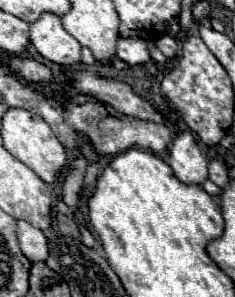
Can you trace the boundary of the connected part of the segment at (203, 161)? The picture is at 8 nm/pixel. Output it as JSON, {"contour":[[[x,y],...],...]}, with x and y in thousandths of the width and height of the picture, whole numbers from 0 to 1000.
{"contour":[[[804,441],[762,448],[736,475],[719,508],[719,556],[745,576],[745,589],[796,623],[855,623],[881,603],[889,542],[855,508],[847,475]]]}

